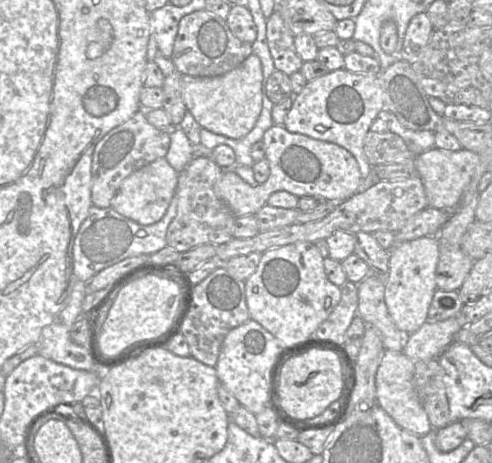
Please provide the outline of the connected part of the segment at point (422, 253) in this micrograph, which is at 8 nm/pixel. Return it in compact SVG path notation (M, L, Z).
M429 235L401 244L396 244L395 238L395 246L389 251L389 270L384 277L385 303L398 329L405 334L412 334L427 322L428 310L433 300L434 293L438 289L436 284L436 269L439 261L438 238L435 235Z

